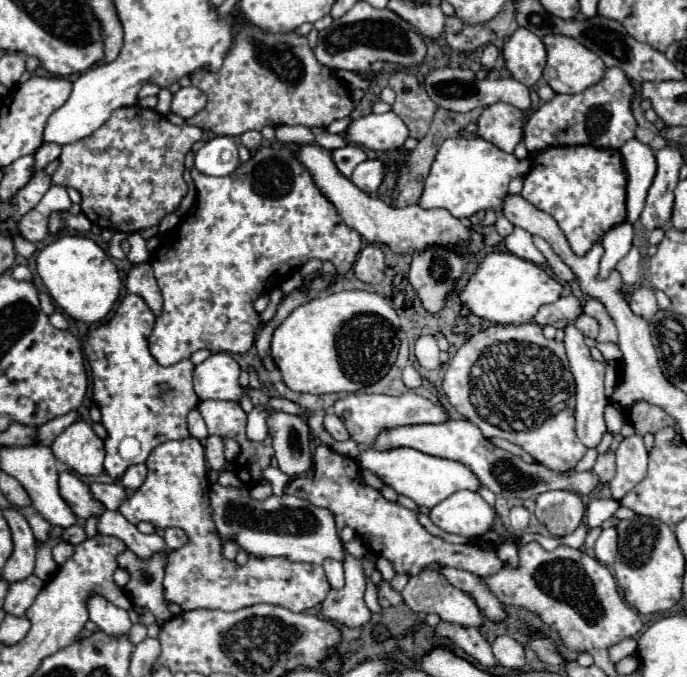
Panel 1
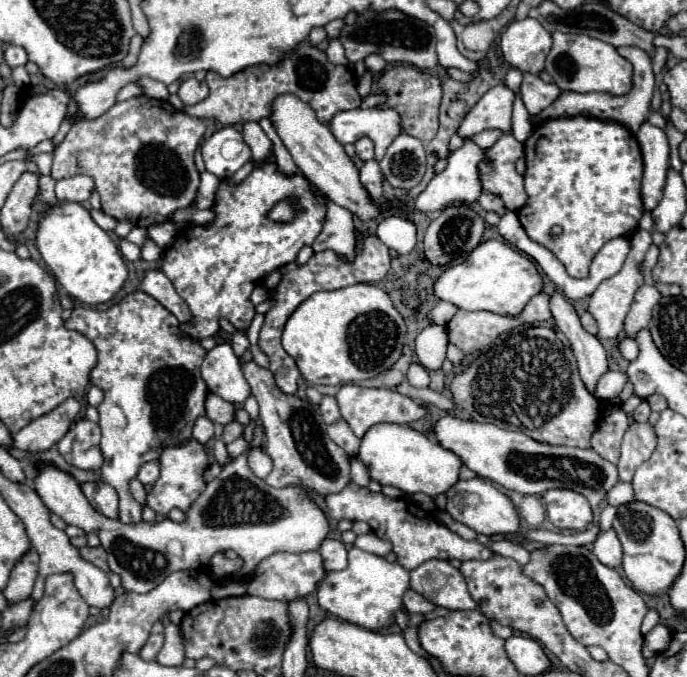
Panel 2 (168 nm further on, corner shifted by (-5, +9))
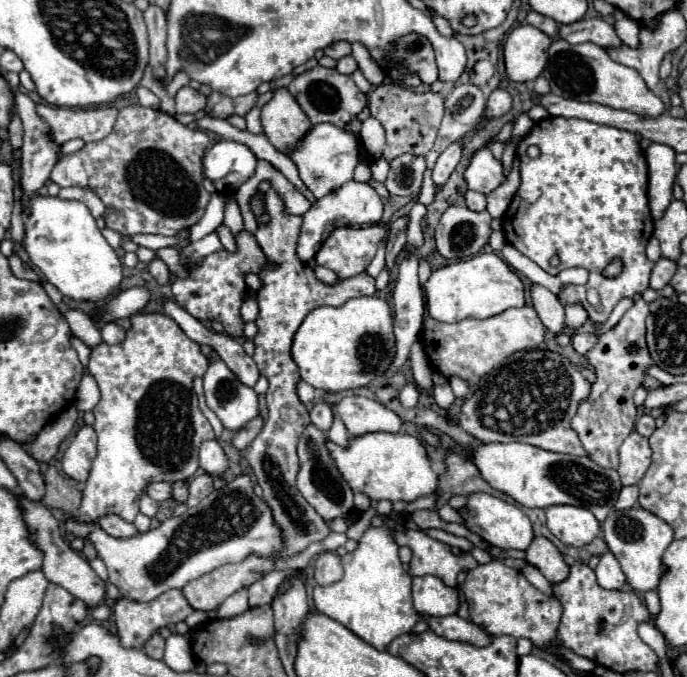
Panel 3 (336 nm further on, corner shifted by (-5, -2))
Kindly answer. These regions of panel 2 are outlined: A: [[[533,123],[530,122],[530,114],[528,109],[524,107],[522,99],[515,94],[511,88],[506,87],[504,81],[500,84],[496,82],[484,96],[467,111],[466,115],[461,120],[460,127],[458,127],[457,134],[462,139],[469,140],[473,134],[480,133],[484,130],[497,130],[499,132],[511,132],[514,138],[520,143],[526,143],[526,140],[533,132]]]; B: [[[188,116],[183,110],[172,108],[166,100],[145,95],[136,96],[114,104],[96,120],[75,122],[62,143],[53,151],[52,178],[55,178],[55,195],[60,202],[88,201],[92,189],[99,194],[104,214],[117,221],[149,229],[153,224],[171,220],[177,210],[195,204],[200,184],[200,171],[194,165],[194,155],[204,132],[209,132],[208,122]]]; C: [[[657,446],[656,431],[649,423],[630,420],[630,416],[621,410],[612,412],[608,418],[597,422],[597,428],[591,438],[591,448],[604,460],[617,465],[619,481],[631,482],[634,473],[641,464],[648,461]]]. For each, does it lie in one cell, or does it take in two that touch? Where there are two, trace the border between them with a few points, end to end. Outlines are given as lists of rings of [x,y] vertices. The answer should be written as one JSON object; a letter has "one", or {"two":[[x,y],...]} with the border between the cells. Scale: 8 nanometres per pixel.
{"A":{"two":[[516,94],[511,114],[511,131]]},"B":{"two":[[57,181],[61,177],[84,174],[93,181],[95,188]]},"C":{"two":[[631,422],[623,433],[617,464]]}}

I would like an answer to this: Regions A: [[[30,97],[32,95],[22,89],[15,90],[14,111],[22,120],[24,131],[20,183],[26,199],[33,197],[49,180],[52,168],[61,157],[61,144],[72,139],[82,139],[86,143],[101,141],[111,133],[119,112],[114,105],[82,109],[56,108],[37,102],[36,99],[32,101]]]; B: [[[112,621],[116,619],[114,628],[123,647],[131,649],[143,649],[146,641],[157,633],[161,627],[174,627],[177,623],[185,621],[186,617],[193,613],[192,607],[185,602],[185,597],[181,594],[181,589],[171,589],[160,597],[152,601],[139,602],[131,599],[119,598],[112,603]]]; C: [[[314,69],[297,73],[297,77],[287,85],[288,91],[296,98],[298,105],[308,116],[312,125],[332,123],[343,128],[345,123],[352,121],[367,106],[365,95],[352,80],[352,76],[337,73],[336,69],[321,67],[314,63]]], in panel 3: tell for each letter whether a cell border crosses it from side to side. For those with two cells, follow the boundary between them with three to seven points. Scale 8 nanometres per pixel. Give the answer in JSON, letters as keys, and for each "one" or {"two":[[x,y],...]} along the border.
{"A":{"two":[[36,101],[35,109],[37,114],[49,126],[51,135],[60,144]]},"B":"one","C":"one"}

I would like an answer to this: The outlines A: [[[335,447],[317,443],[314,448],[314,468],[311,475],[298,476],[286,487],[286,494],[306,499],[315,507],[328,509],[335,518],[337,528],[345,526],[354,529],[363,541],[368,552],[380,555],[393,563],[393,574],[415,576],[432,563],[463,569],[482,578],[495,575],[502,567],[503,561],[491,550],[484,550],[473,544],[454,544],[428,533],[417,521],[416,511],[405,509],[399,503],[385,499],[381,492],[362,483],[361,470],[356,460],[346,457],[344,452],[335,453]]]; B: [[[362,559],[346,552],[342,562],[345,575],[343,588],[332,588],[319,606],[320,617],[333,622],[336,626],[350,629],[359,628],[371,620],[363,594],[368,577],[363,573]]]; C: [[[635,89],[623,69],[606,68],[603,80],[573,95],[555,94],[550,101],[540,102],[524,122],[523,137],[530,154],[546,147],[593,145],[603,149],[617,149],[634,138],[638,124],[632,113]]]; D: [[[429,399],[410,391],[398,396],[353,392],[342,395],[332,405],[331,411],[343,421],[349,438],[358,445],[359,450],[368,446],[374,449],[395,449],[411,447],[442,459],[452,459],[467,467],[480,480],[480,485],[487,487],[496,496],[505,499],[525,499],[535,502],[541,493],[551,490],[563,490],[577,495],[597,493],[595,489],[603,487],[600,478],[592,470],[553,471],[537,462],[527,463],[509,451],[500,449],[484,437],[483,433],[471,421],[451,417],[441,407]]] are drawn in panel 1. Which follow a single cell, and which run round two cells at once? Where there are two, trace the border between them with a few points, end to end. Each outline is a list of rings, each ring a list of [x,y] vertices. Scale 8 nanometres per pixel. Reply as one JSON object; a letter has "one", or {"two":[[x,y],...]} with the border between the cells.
{"A":"one","B":"one","C":"one","D":{"two":[[450,417],[438,423],[406,424],[383,430],[372,441],[372,445]]}}

